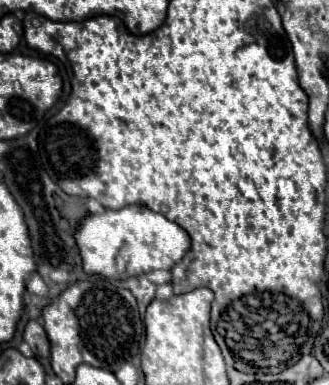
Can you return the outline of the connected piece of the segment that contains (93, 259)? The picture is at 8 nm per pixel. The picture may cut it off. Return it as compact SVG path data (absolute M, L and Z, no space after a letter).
M127 205L123 209L105 209L103 213L87 215L81 219L73 237L79 247L83 271L109 279L127 279L155 269L171 269L189 249L189 235L183 227L143 205Z

